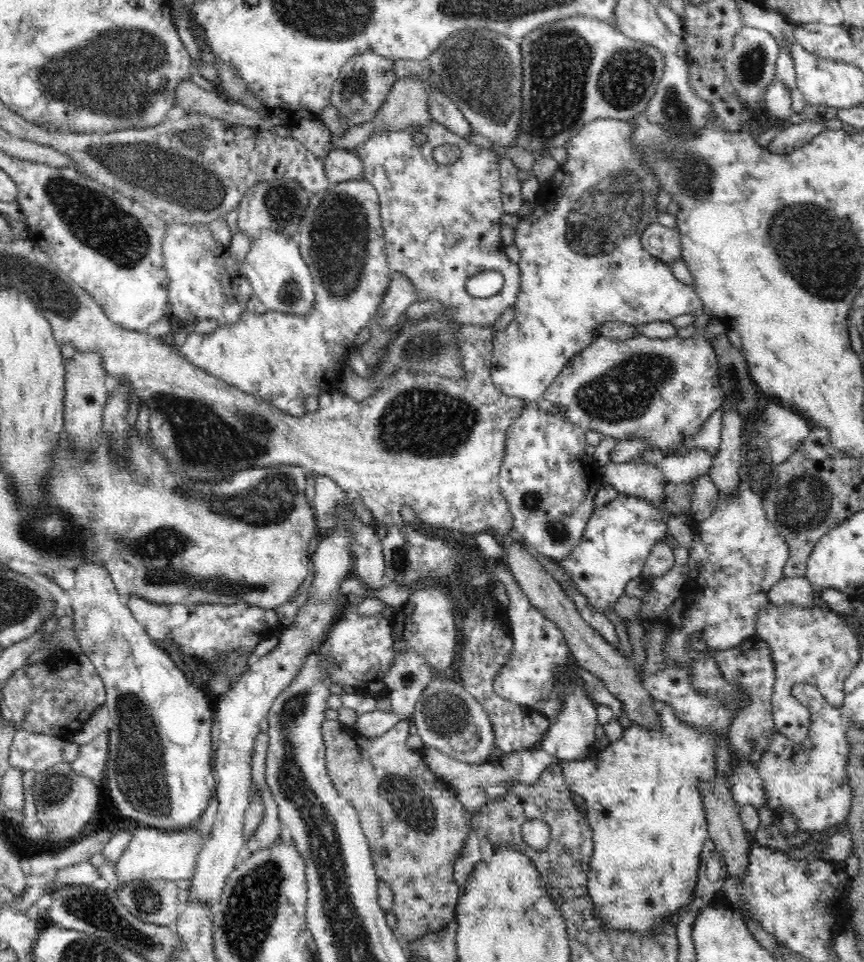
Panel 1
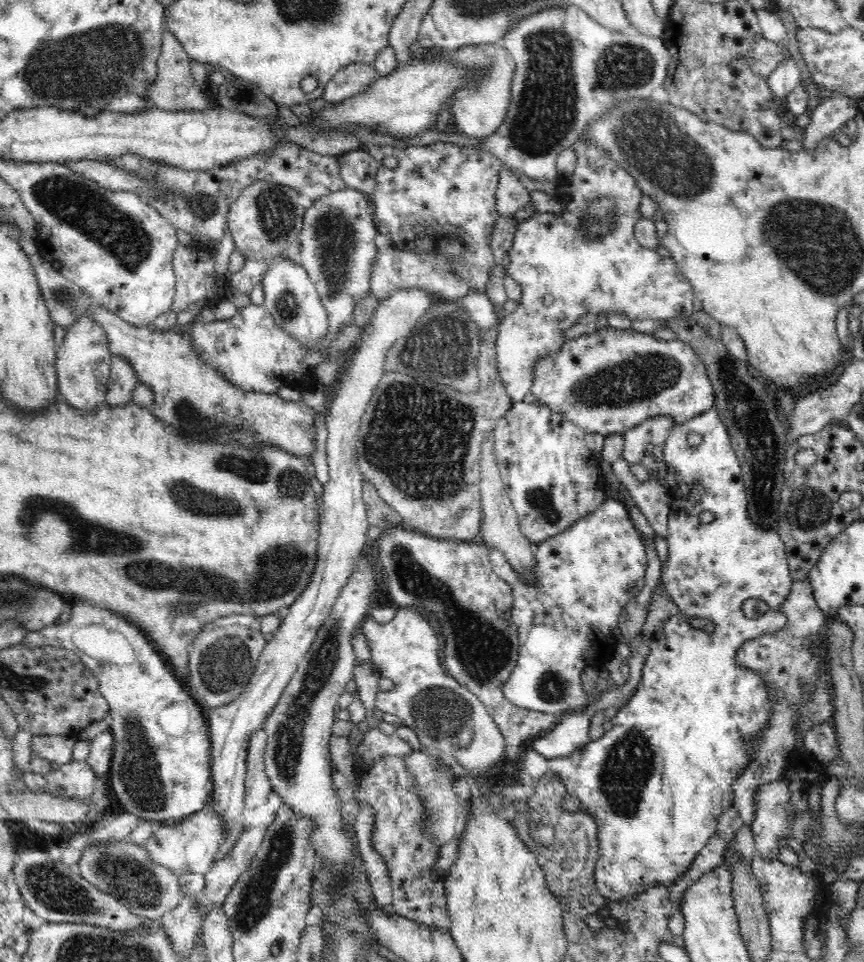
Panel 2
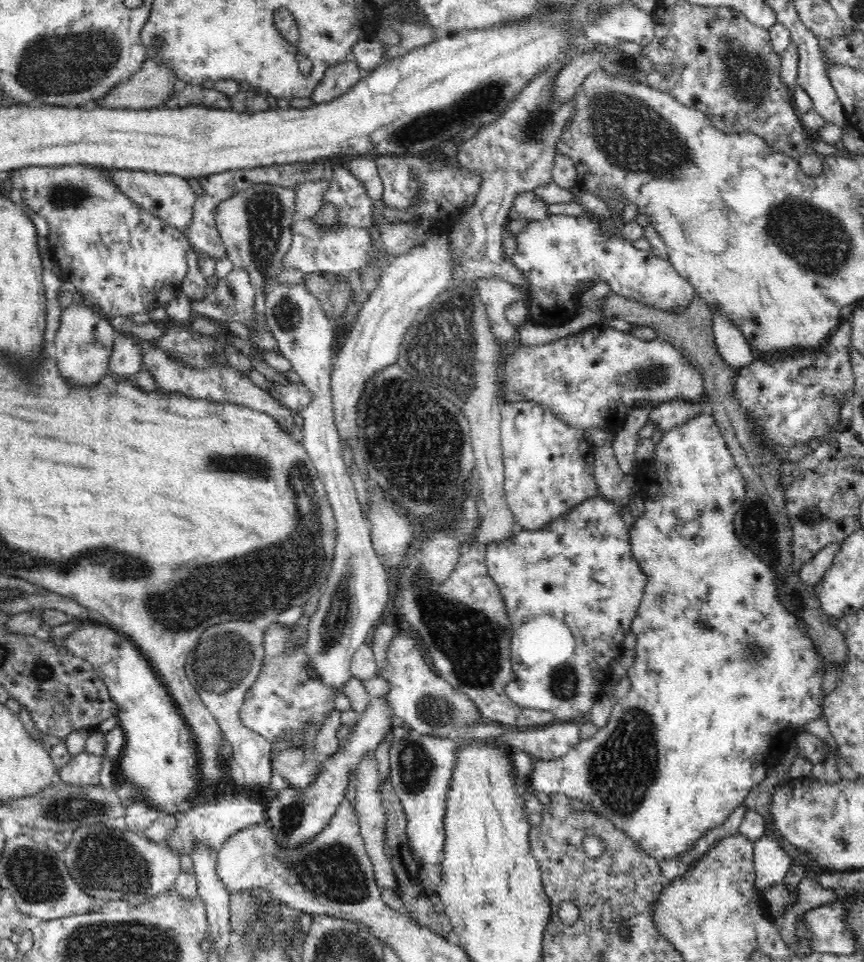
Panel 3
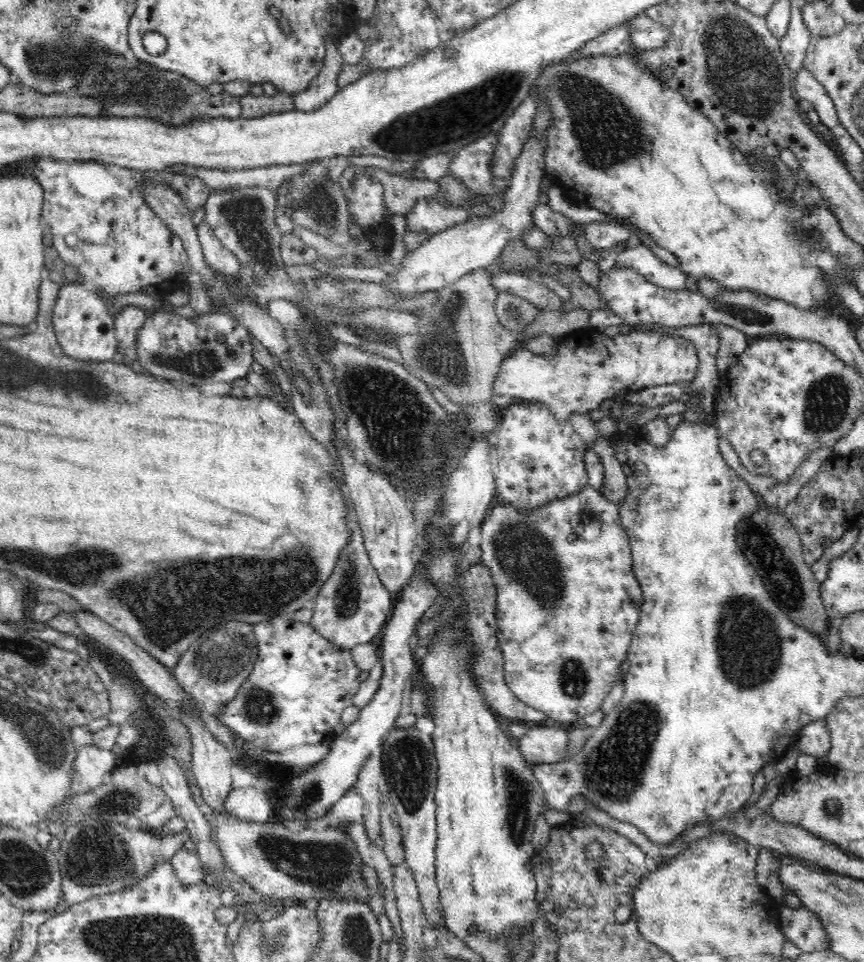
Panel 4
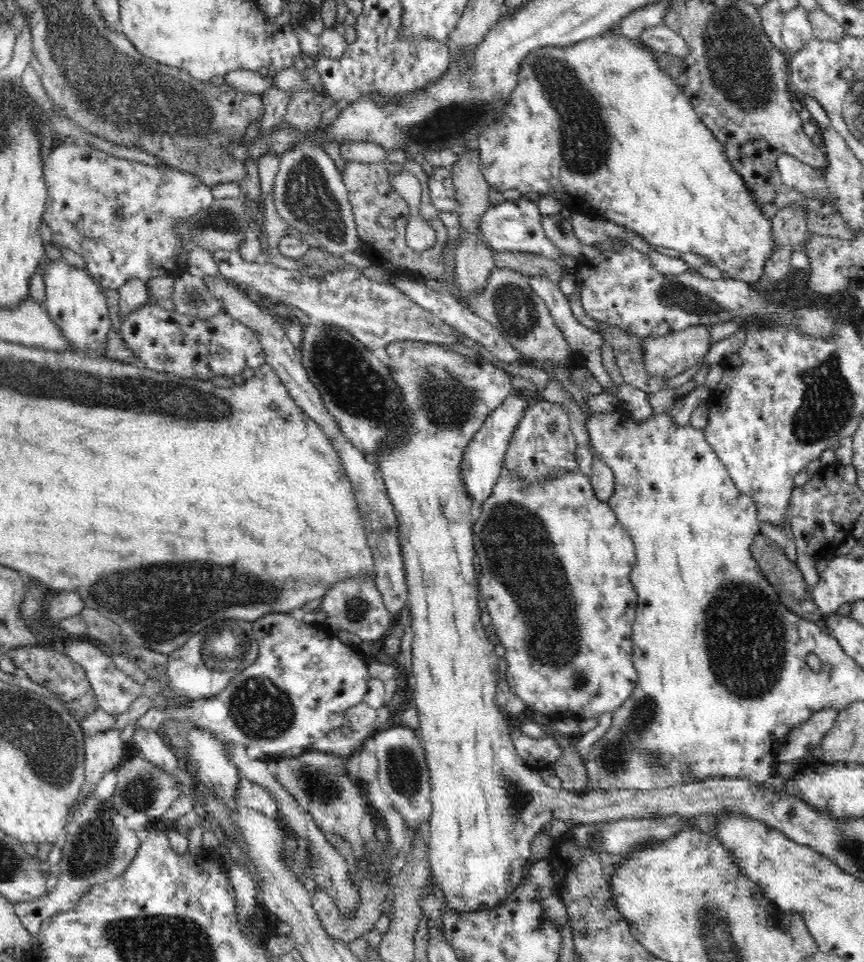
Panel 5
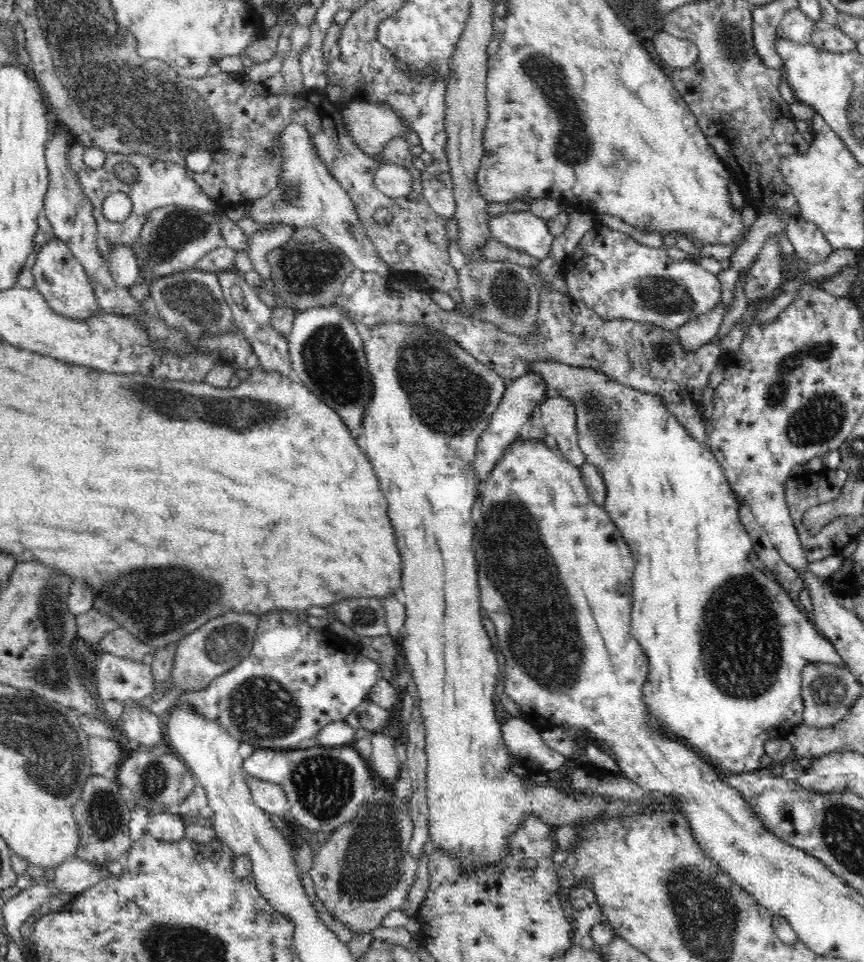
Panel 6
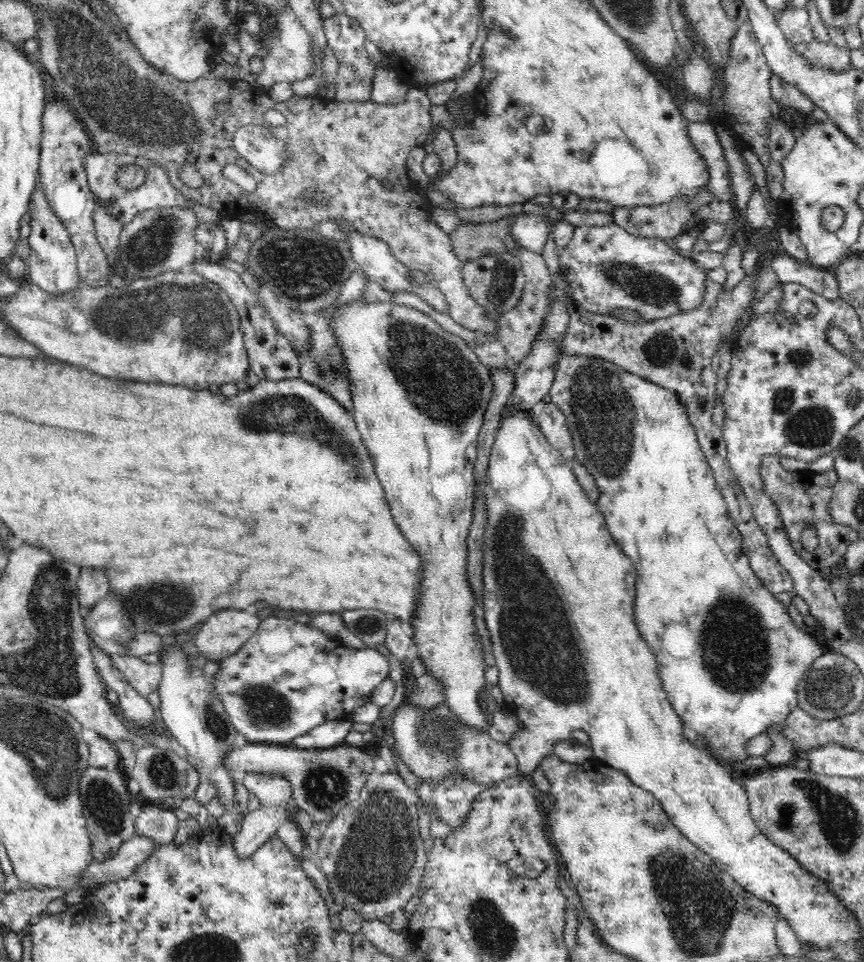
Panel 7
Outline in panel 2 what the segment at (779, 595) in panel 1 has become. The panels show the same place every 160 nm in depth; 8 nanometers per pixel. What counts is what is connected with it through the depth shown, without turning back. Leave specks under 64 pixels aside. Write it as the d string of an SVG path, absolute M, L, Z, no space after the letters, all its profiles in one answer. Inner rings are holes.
M809 577L793 581L786 601L781 607L787 615L786 627L776 635L765 635L745 643L738 654L737 662L745 668L754 670L766 683L770 693L774 695L772 702L772 718L768 720L766 730L762 737L755 737L755 750L750 764L740 772L740 776L732 782L734 785L734 807L738 809L743 824L751 826L756 816L756 794L758 786L764 782L783 780L785 768L788 766L790 754L795 750L795 730L792 729L797 722L799 708L809 701L815 692L817 673L821 670L816 653L809 649L810 643L826 625L826 616L818 607L814 599ZM814 686L814 688L810 687Z

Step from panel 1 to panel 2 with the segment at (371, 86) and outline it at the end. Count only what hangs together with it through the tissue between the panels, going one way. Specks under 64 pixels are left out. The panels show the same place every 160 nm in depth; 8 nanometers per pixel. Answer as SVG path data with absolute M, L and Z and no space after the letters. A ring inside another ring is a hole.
M352 63L340 69L323 92L324 100L339 103L355 94L364 92L370 83L380 77L373 63Z

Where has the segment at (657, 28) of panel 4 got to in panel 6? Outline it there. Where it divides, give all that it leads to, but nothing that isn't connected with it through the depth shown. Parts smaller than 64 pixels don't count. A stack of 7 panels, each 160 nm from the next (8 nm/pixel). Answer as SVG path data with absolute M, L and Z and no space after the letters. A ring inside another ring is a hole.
M664 30L652 34L651 39L661 62L668 70L688 68L696 64L699 50L693 42L672 36Z

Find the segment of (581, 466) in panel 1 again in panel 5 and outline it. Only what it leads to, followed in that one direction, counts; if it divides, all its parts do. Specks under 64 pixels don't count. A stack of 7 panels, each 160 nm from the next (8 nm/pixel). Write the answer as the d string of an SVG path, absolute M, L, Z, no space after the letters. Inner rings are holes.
M540 401L524 410L518 426L514 428L510 446L504 456L504 469L516 475L524 483L545 481L550 475L561 475L566 471L577 470L575 452L578 444L568 414L557 403Z

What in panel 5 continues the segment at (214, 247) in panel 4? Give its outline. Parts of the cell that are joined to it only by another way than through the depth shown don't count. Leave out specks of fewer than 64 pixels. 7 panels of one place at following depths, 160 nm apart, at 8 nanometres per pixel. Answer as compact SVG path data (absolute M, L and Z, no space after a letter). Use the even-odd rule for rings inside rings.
M214 251L212 254L218 264L219 274L241 290L252 288L264 296L277 298L283 304L300 308L312 321L348 331L386 365L390 363L386 347L394 341L428 342L464 350L464 345L458 339L460 331L456 327L438 319L394 285L370 280L357 267L328 273L324 278L311 278L299 271L277 268L271 263L248 263L237 252Z

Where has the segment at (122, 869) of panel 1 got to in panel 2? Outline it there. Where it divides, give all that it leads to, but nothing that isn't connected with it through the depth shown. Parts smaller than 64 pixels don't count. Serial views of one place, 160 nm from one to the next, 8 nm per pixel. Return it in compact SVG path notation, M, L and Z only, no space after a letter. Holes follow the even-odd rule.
M204 807L176 824L159 824L144 847L148 849L152 861L162 866L166 865L179 877L189 872L204 875L216 860L216 854L220 852L220 846L224 844L224 836L226 836L224 821L216 815L216 811Z

